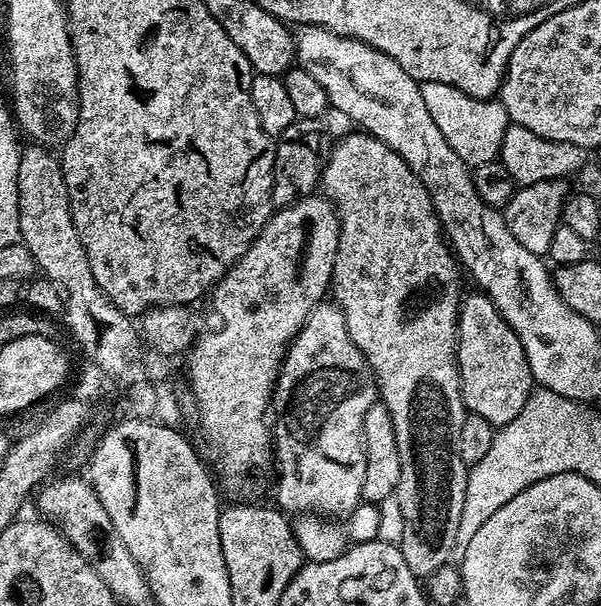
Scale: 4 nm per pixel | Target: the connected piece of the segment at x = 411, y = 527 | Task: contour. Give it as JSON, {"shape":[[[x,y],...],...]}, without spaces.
{"shape":[[[359,129],[352,130],[352,132],[352,135],[345,136],[336,147],[334,144],[330,148],[327,162],[323,164],[321,191],[326,198],[331,200],[335,214],[339,216],[339,251],[335,254],[335,272],[331,274],[330,290],[333,292],[334,302],[338,303],[339,308],[343,310],[343,316],[349,329],[349,337],[357,345],[357,349],[367,359],[367,363],[375,373],[378,398],[388,407],[392,417],[393,429],[396,433],[396,445],[402,463],[402,483],[393,494],[399,506],[399,518],[401,520],[401,534],[397,546],[400,553],[405,557],[405,565],[409,565],[409,569],[416,577],[423,577],[423,575],[430,577],[438,567],[444,566],[445,563],[445,559],[435,555],[435,550],[438,549],[439,542],[443,539],[443,530],[447,527],[447,455],[449,459],[449,440],[453,435],[453,424],[461,411],[459,369],[455,366],[457,314],[461,302],[460,292],[455,292],[456,264],[449,254],[448,244],[442,238],[439,240],[427,235],[427,227],[436,226],[437,223],[435,206],[431,203],[425,185],[415,175],[413,169],[409,169],[407,162],[398,153],[391,151],[389,145],[385,145],[381,140],[375,139],[372,135],[368,135]]]}

